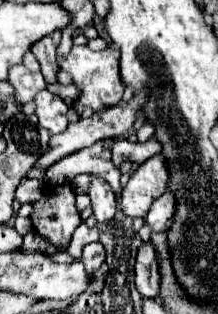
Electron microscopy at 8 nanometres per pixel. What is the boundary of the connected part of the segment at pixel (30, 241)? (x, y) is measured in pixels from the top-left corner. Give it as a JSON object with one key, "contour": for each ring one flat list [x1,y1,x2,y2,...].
{"contour":[[29,232,29,234,25,234,25,236,23,236,23,246,21,246,21,248,25,248,25,250,41,248,41,250,45,250,47,254,57,254,57,252,59,252,59,248,51,246,49,242,45,242,45,238,41,238,37,232]]}

